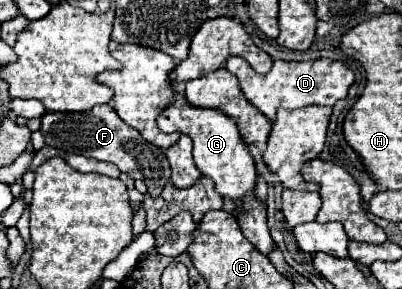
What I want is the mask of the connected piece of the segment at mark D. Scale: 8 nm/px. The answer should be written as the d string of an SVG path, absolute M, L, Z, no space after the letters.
M230 56L226 68L236 74L240 80L240 88L248 102L256 106L270 120L276 118L278 108L298 108L298 106L334 106L338 100L346 98L350 84L354 82L352 70L348 70L342 62L334 60L308 60L308 62L284 62L276 60L268 74L256 74L250 64L238 56Z

